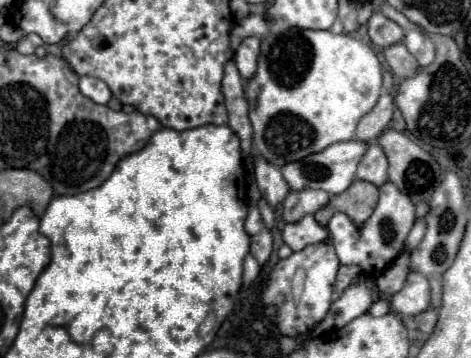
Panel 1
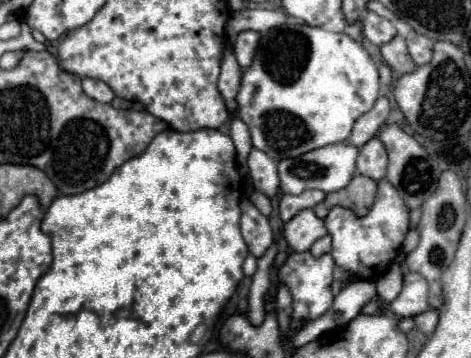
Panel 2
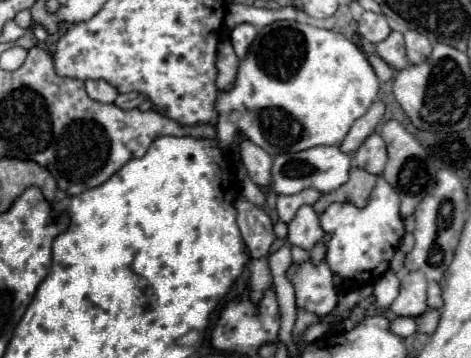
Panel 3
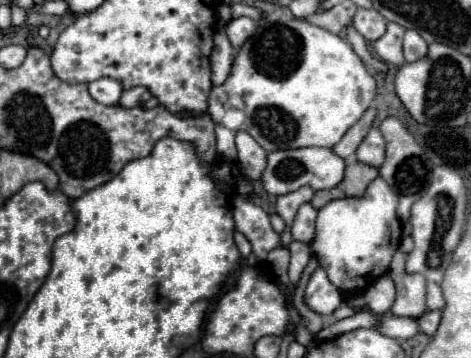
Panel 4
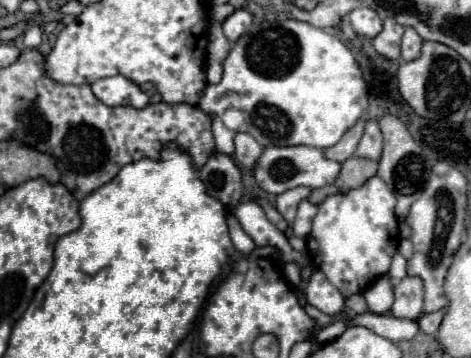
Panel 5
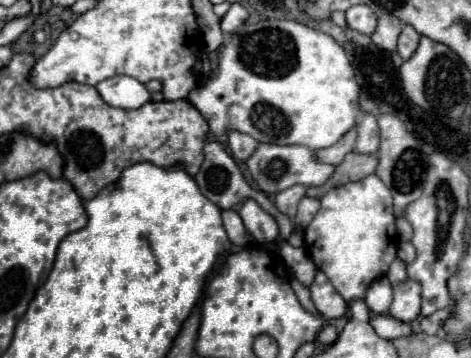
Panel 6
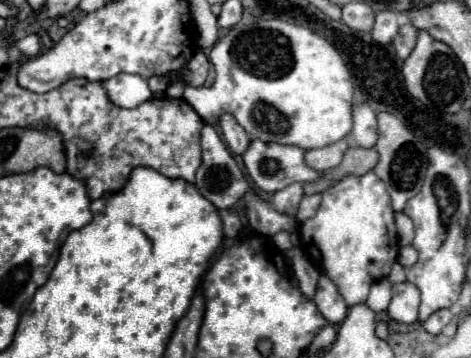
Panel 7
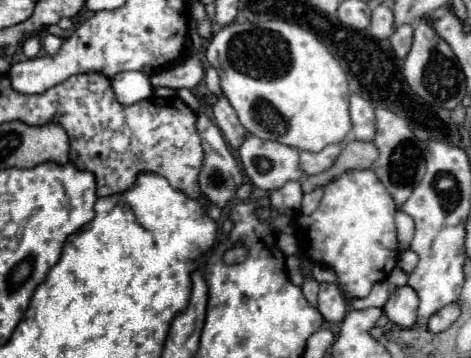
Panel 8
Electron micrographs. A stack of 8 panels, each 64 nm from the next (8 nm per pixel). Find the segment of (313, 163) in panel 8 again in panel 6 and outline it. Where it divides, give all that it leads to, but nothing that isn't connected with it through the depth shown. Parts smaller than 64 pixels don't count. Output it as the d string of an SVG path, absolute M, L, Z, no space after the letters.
M352 128L350 132L346 132L346 134L342 136L342 140L338 140L334 146L318 150L316 156L318 156L320 162L326 162L326 164L334 164L334 166L338 166L338 164L344 160L344 156L346 156L348 152L354 150L354 142L356 142L356 128Z

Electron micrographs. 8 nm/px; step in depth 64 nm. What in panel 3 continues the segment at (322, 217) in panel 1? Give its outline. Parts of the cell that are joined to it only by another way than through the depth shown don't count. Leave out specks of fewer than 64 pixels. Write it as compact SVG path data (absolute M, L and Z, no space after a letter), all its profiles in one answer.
M352 168L350 180L344 186L340 186L334 192L324 194L314 204L316 214L322 214L334 202L350 202L350 204L356 204L358 208L364 208L364 204L368 204L368 196L370 196L372 188L376 186L376 180L378 180L378 176L368 174L368 172L360 170L360 168Z

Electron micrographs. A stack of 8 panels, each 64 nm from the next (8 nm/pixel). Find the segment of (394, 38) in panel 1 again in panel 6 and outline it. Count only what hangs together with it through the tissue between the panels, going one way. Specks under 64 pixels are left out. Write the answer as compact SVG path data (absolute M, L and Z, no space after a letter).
M366 4L352 6L346 12L346 20L348 20L348 26L352 30L362 32L362 34L372 34L376 30L376 24L378 24L376 12L372 12L372 8L368 8Z

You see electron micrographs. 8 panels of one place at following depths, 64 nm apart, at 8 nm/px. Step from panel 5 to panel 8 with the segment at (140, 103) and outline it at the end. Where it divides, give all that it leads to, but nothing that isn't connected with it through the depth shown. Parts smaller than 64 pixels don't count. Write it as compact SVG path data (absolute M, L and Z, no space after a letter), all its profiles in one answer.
M120 72L110 80L110 84L116 94L116 100L124 106L136 104L152 96L150 80L142 72Z

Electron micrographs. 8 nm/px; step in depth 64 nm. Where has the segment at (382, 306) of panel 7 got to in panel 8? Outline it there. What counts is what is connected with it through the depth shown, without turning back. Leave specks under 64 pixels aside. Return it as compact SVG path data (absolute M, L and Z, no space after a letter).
M382 280L380 284L374 284L372 292L364 298L364 300L352 300L350 302L350 308L382 308L386 302L388 302L388 296L392 292L392 286L388 280Z

